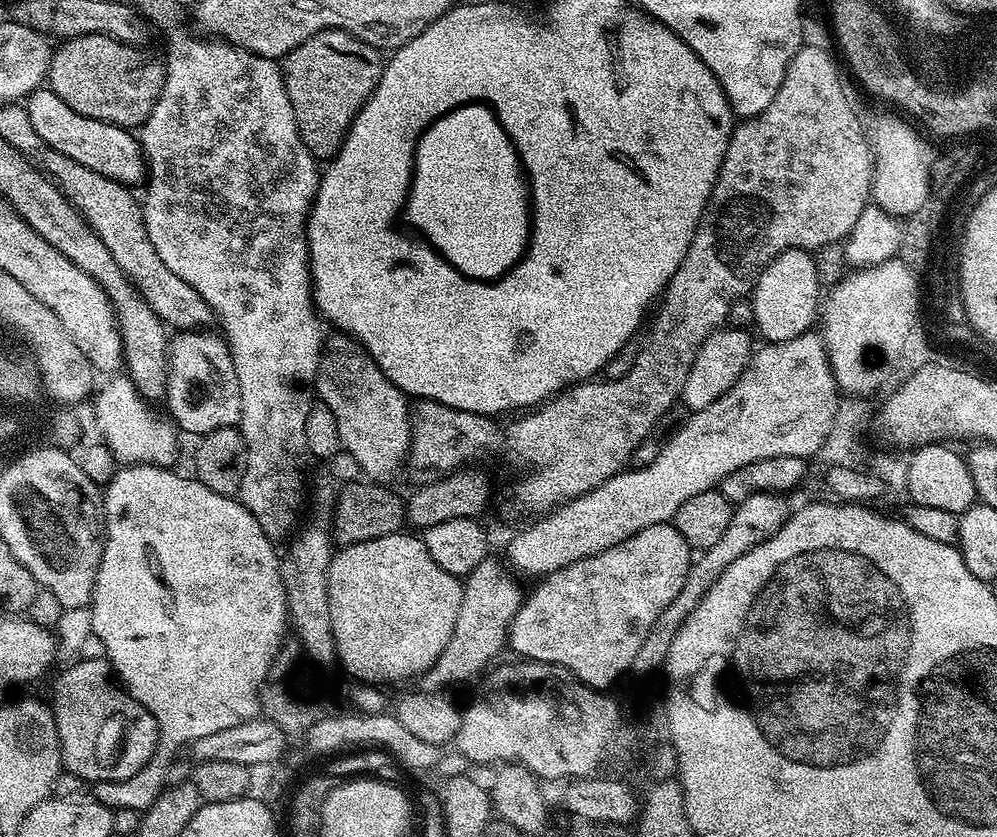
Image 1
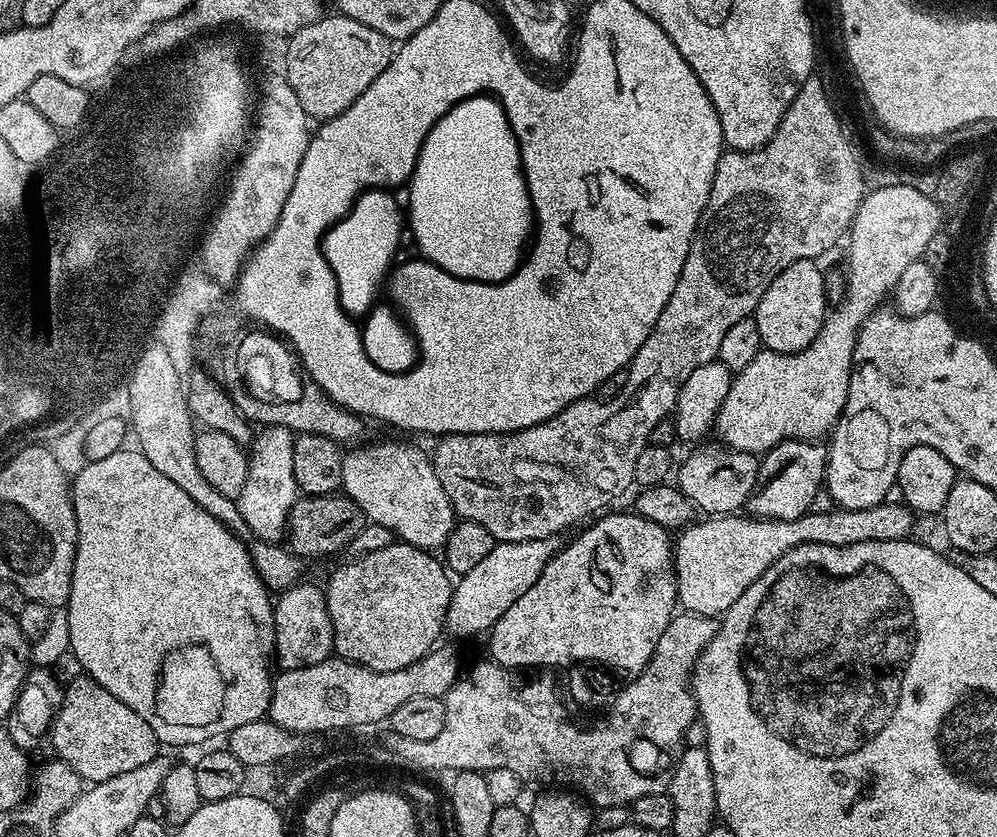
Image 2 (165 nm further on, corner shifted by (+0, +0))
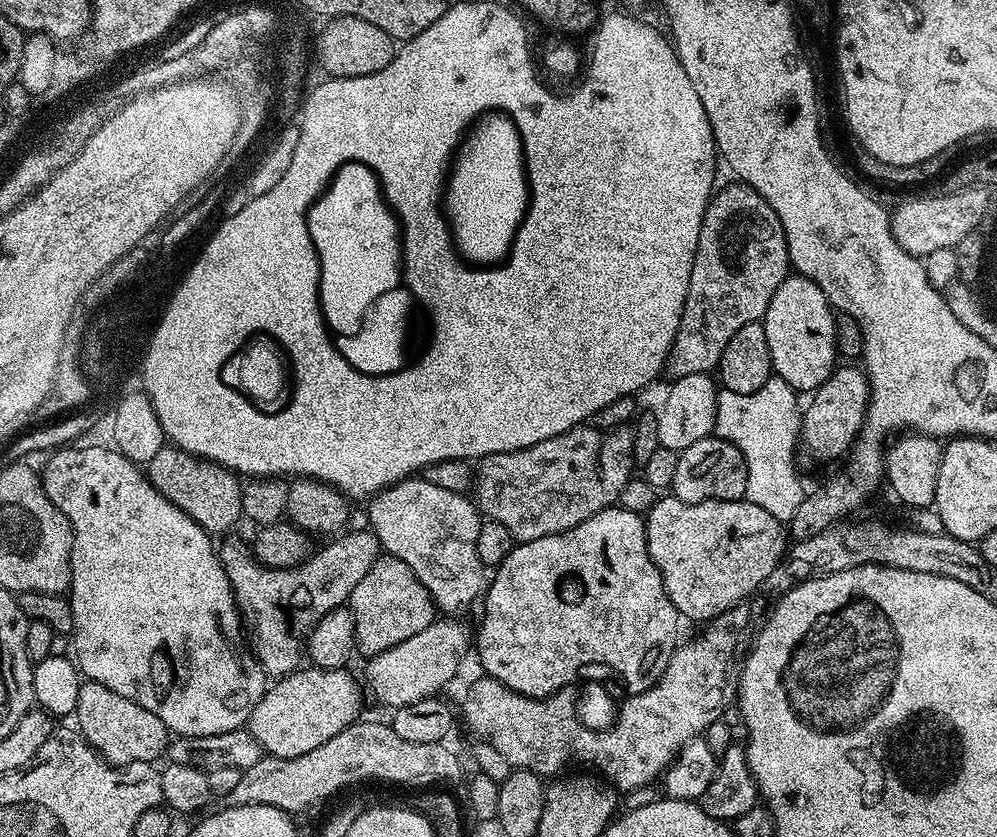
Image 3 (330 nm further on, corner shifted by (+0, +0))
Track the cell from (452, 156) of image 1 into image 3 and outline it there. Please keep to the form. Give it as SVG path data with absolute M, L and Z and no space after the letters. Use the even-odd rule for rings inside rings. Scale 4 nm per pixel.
M485 114L473 123L470 131L465 135L450 168L450 175L446 180L446 216L450 221L450 231L456 246L457 252L465 261L476 266L496 266L507 257L512 251L512 241L516 239L516 231L524 222L524 213L528 210L530 189L528 186L528 174L524 166L524 143L520 141L520 131L509 116L503 114Z

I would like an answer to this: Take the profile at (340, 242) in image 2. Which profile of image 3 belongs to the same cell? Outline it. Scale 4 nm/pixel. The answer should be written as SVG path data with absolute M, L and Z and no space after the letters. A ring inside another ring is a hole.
M350 163L343 164L341 168L337 168L335 176L328 181L327 188L321 191L320 195L315 197L311 208L306 213L306 227L308 230L308 239L311 247L314 249L314 255L320 259L320 309L324 315L324 322L328 325L329 333L335 334L337 337L354 336L358 334L359 328L362 326L363 318L366 310L369 310L370 304L376 298L381 297L388 290L394 290L402 280L402 233L400 231L400 222L396 218L396 213L388 207L387 200L380 186L379 180L375 174L367 168L365 164Z

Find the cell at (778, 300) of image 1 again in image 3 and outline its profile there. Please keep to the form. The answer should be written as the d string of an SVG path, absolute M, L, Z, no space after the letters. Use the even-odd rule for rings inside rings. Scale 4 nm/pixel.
M789 274L782 282L782 286L774 290L762 323L766 330L766 343L770 346L772 371L784 379L797 394L811 394L818 386L822 386L822 382L826 382L826 378L830 378L833 368L838 364L836 316L826 294L822 294L822 290L814 282L810 282L810 278Z

